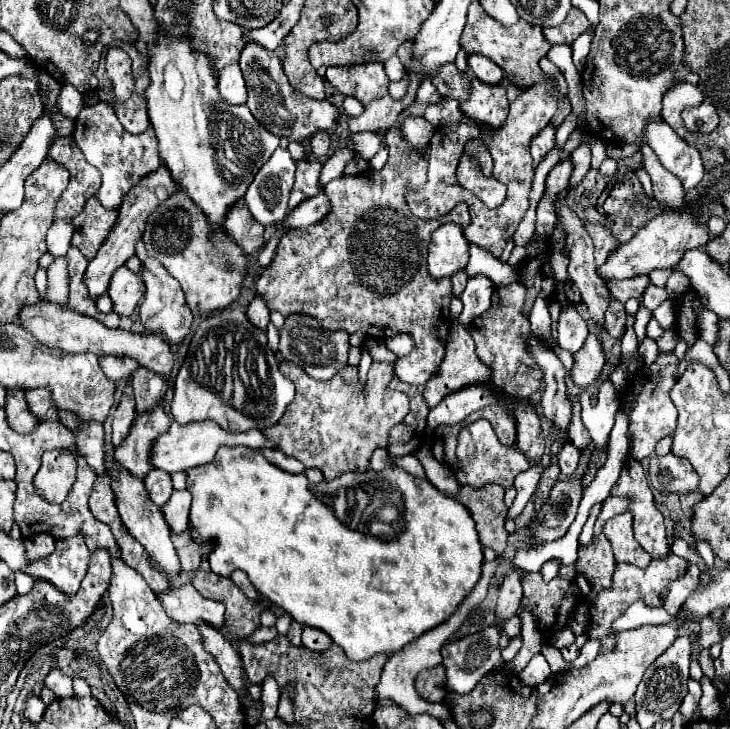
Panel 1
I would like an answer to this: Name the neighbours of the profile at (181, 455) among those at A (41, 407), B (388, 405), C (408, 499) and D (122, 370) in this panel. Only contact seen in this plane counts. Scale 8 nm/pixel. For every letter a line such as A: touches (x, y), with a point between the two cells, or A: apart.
A: apart
B: touches (267, 438)
C: touches (217, 452)
D: apart

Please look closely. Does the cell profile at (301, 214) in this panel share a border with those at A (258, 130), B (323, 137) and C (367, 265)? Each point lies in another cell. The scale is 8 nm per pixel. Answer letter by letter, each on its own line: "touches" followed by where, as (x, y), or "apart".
A: apart
B: apart
C: touches (320, 219)

